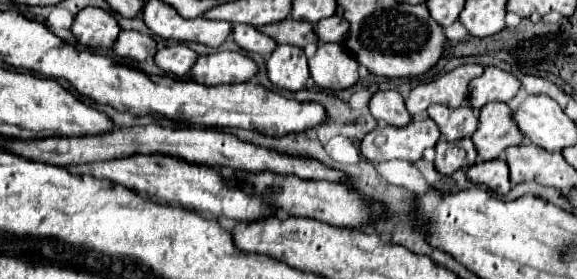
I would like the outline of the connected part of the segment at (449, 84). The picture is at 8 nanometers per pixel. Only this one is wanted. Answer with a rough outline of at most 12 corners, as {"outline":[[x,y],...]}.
{"outline":[[461,65],[417,85],[407,111],[417,115],[433,103],[461,107],[469,83],[483,65]]}

